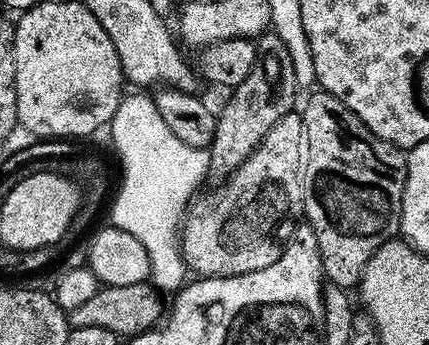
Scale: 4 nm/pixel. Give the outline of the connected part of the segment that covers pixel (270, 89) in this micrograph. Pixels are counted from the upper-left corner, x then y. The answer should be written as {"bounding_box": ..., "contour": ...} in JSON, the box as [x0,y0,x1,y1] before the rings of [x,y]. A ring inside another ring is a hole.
{"bounding_box":[207,29,298,181],"contour":[[[272,29],[264,32],[255,40],[256,64],[250,69],[246,81],[242,85],[231,88],[228,100],[224,108],[219,109],[216,115],[216,128],[213,141],[207,148],[208,169],[211,178],[219,181],[227,180],[228,176],[236,171],[254,153],[254,149],[278,125],[278,121],[284,115],[293,114],[296,103],[298,86],[295,81],[293,60],[286,44],[276,35]]]}

